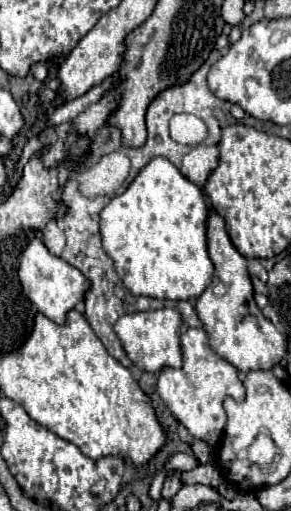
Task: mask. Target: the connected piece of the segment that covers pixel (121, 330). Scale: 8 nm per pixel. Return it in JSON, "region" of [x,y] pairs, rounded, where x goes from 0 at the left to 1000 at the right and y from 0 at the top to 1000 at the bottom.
{"region":[[[557,601],[529,609],[488,609],[488,613],[447,613],[405,624],[392,636],[399,656],[419,667],[419,679],[433,683],[454,710],[495,726],[550,726],[564,718],[625,718],[625,679],[619,679],[619,640],[625,640],[625,616],[612,605]]]}

